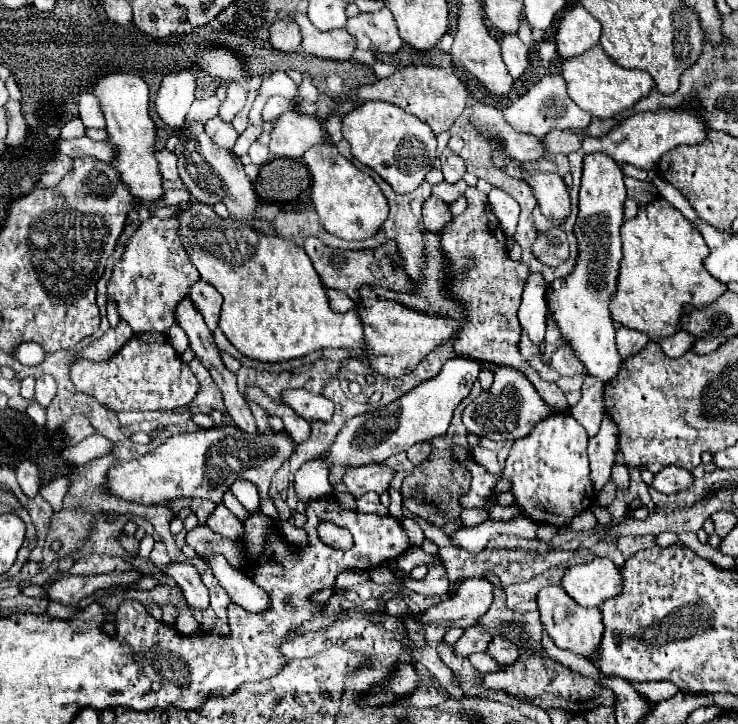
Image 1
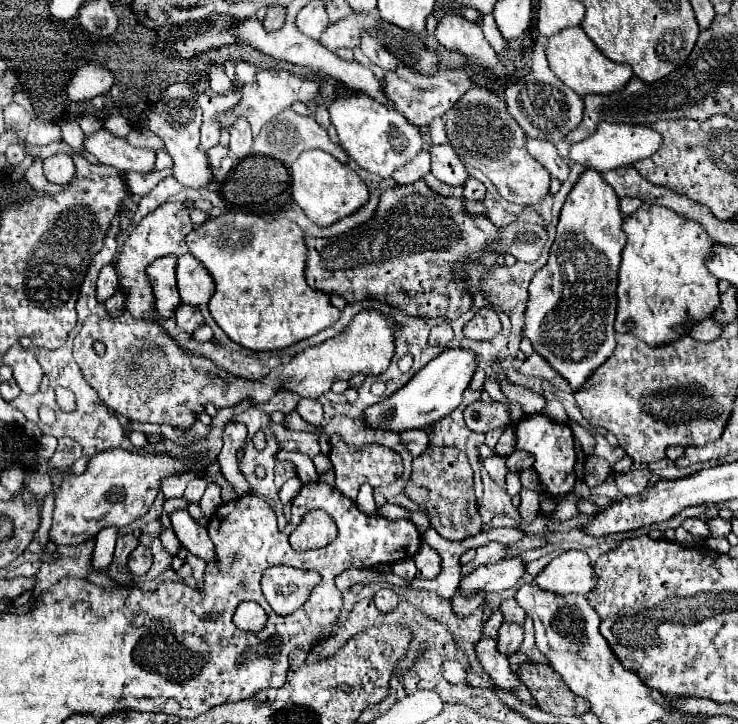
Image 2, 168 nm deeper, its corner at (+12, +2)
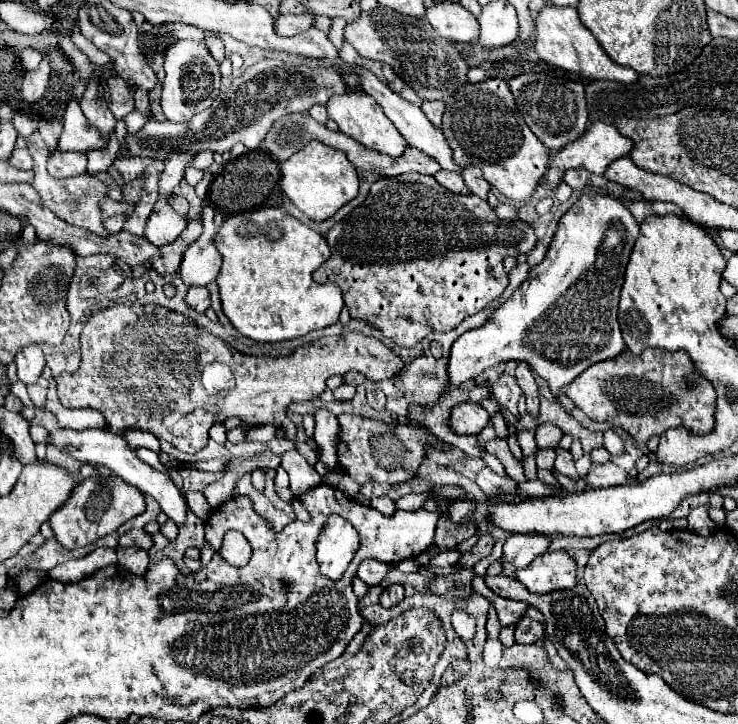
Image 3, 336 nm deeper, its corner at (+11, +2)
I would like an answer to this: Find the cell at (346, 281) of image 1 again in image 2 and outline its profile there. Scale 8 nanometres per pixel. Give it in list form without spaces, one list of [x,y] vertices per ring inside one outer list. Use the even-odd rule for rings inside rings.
[[[416,181],[412,185],[398,185],[394,189],[384,191],[374,219],[364,223],[362,227],[332,239],[306,237],[306,281],[314,289],[344,297],[346,303],[378,299],[414,317],[458,319],[472,307],[472,293],[462,285],[458,277],[454,277],[452,267],[456,261],[476,261],[482,255],[484,247],[494,247],[498,253],[510,253],[518,261],[532,263],[540,257],[546,239],[546,229],[536,223],[518,221],[498,233],[488,217],[470,215],[460,203],[460,199],[436,195],[424,185],[424,181]]]

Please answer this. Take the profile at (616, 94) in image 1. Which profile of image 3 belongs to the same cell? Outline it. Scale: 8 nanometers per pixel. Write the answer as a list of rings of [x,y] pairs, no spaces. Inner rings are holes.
[[[545,5],[539,11],[539,15],[535,19],[535,49],[545,63],[561,67],[565,71],[579,73],[589,79],[609,79],[609,81],[621,81],[621,83],[635,83],[639,79],[637,71],[617,65],[609,59],[609,55],[605,55],[605,51],[601,49],[597,39],[579,21],[575,7]]]

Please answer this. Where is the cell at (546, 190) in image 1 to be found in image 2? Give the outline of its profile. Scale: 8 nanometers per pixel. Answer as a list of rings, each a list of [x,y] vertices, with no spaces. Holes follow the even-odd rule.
[[[472,87],[462,99],[456,101],[456,107],[448,111],[446,135],[460,159],[480,169],[506,201],[518,205],[540,205],[546,199],[550,173],[524,151],[524,131],[508,115],[504,99],[486,89]]]

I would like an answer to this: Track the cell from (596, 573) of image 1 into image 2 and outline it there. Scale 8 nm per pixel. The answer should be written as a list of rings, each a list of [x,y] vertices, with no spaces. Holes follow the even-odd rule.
[[[568,551],[554,557],[534,579],[540,589],[558,595],[588,595],[598,583],[598,575],[582,551]]]

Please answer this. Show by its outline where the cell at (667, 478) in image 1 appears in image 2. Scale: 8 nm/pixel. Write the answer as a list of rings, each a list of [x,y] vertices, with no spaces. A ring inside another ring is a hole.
[[[636,469],[636,471],[626,471],[622,475],[616,473],[616,483],[618,483],[618,489],[624,497],[636,497],[640,495],[648,483],[652,479],[652,473],[650,469]]]

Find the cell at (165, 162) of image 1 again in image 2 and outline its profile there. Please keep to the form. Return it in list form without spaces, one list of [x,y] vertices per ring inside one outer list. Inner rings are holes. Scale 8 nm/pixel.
[[[100,129],[96,135],[86,137],[84,147],[98,159],[98,163],[112,165],[118,171],[136,171],[136,173],[154,171],[156,155],[152,149],[132,147],[124,139],[108,133],[106,129]]]

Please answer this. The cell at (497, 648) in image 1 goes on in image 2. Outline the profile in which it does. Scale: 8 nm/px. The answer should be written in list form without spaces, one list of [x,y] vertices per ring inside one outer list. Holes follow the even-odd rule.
[[[504,623],[498,631],[498,637],[496,637],[496,643],[498,643],[498,651],[504,653],[504,655],[514,655],[518,645],[522,643],[524,639],[524,631],[520,625],[516,623]]]

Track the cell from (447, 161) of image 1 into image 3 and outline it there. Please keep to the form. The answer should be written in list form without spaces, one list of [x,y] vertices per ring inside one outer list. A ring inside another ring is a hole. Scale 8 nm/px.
[[[465,167],[461,177],[465,179],[465,185],[469,187],[469,191],[481,199],[487,199],[489,191],[491,191],[491,185],[485,181],[485,177],[481,175],[481,169],[479,167]]]

